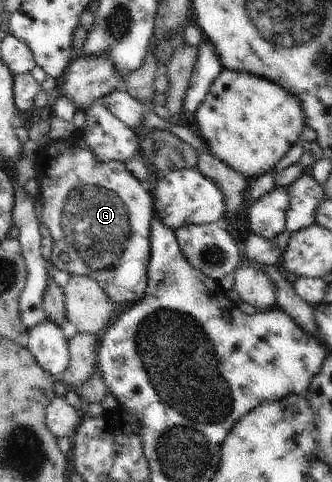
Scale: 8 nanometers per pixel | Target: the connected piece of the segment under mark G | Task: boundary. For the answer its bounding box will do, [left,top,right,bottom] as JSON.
[35,131,155,304]

